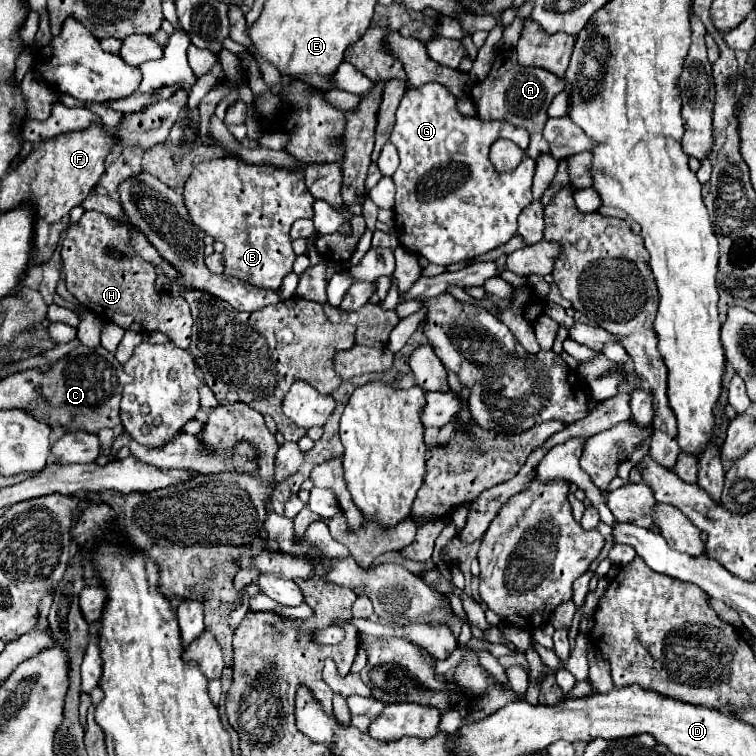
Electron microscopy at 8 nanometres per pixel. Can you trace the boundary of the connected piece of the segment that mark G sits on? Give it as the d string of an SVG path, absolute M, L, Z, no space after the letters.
M427 83L417 89L409 87L397 109L397 123L391 133L391 143L397 147L401 159L399 169L393 173L397 191L393 205L395 235L407 251L425 257L429 263L453 265L463 259L485 255L517 233L517 217L533 201L531 183L535 161L523 155L513 171L497 171L489 159L489 147L497 139L511 139L523 151L529 147L529 133L523 127L515 127L509 121L481 121L461 115L447 87L439 87L439 83Z

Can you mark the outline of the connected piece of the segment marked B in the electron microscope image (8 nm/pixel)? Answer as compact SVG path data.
M239 157L211 159L197 165L185 183L183 197L193 223L225 243L225 275L259 289L277 289L281 279L291 273L297 255L291 247L289 229L297 219L313 217L315 203L301 171L249 165Z

